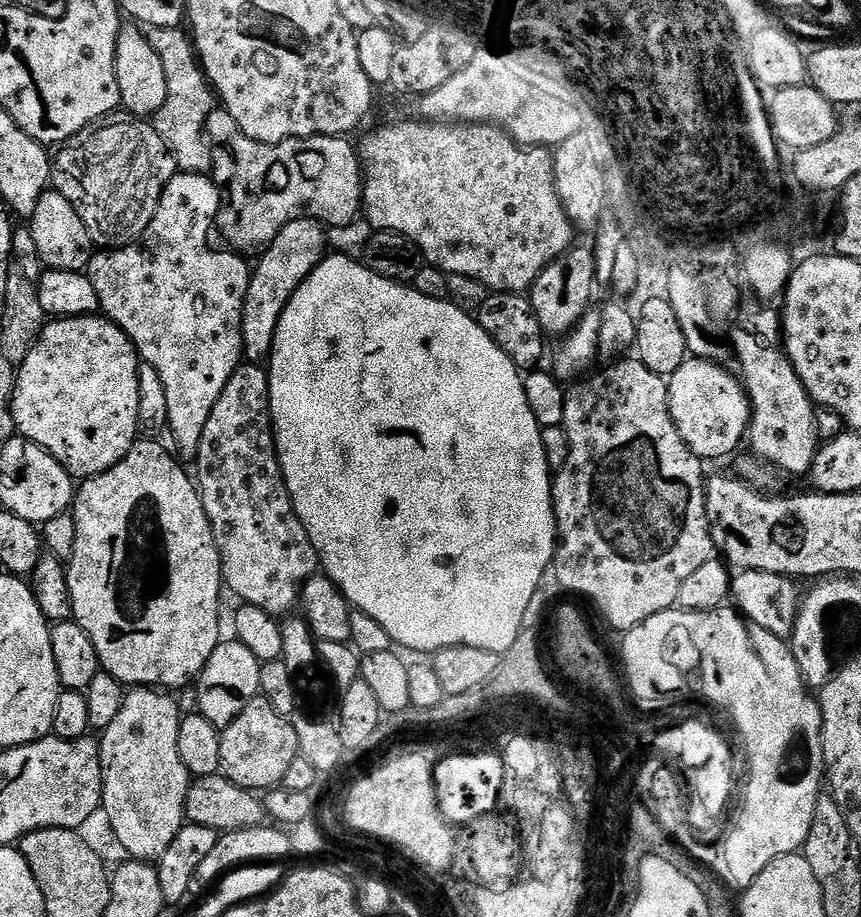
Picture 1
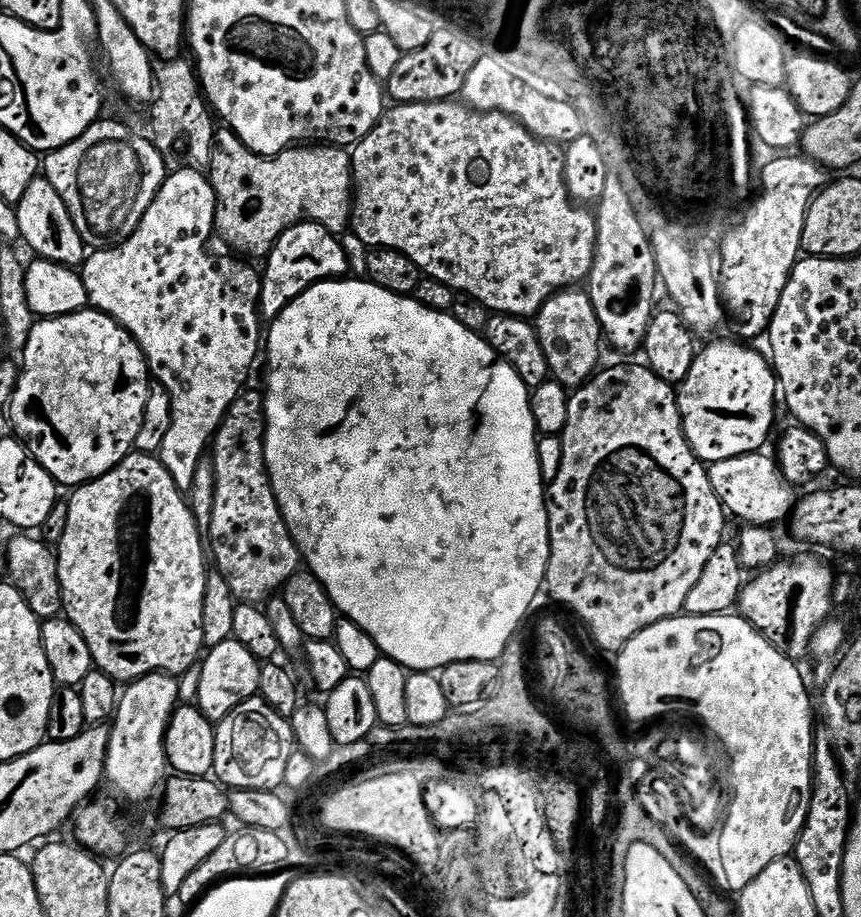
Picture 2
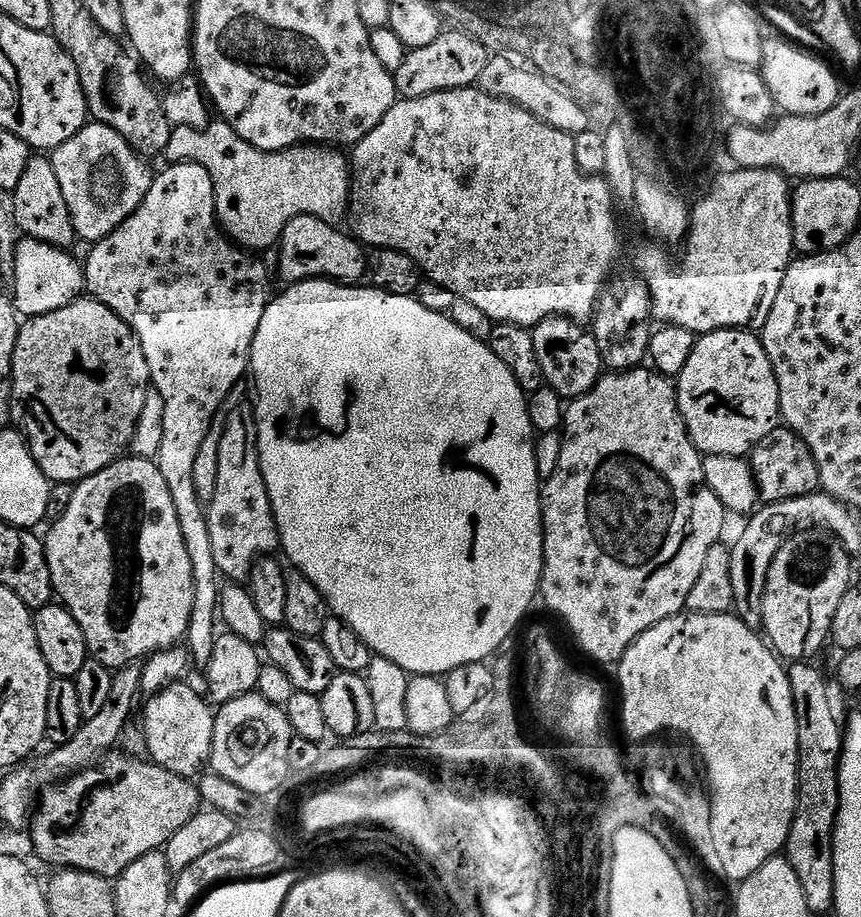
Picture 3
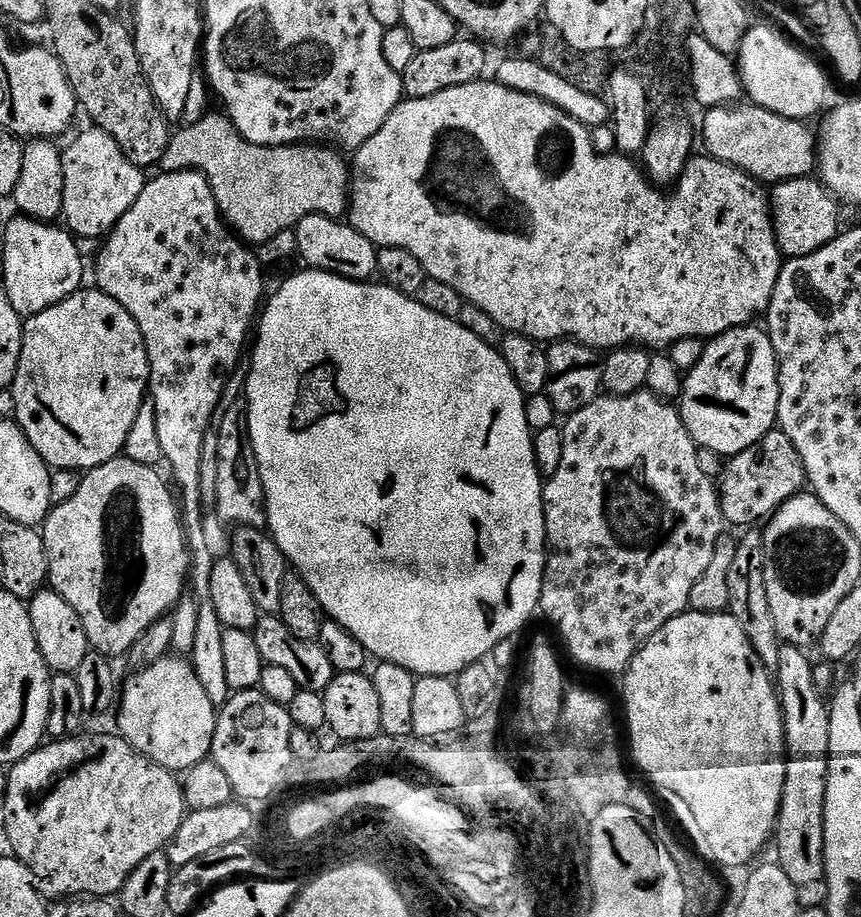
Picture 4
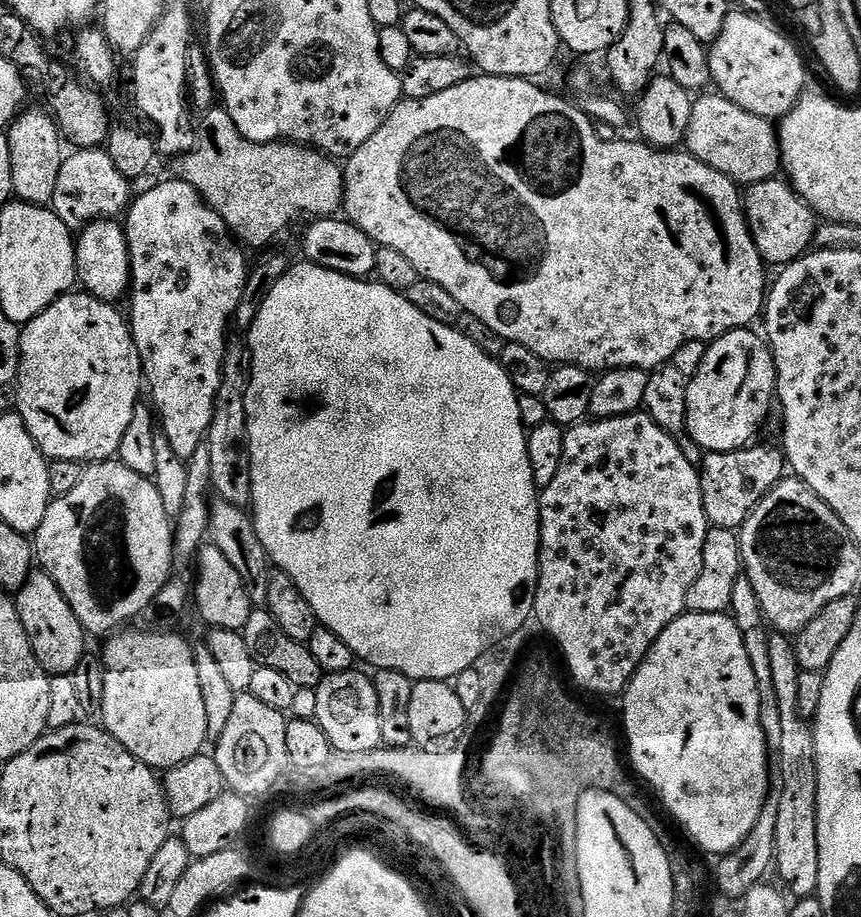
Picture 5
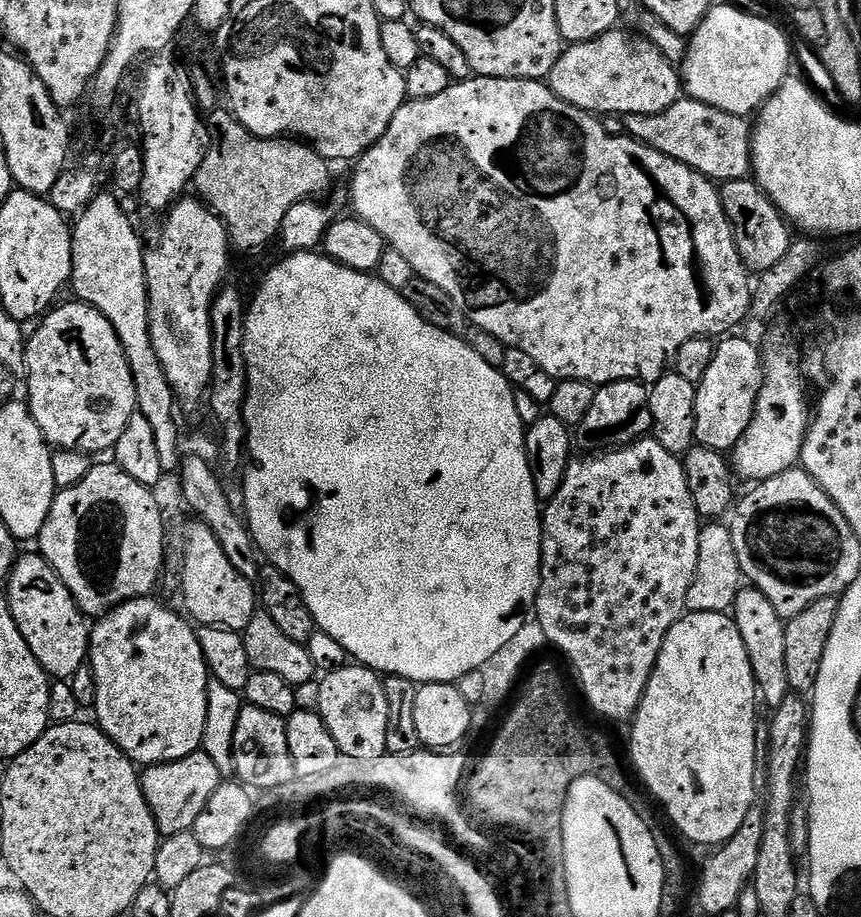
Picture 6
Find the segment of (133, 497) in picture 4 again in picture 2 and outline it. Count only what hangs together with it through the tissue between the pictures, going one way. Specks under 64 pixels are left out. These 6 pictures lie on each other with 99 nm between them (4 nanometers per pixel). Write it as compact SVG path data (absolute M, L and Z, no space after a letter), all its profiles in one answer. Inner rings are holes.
M133 451L122 463L114 466L106 474L102 474L97 480L79 485L71 496L72 500L67 501L66 534L62 534L58 545L58 578L61 582L61 598L66 619L80 631L82 638L86 638L86 646L90 646L93 665L117 682L131 682L152 672L181 674L180 672L190 671L192 667L193 671L197 667L198 657L206 648L206 643L204 644L204 599L208 596L210 564L206 559L206 544L202 539L201 525L200 528L196 525L196 516L188 509L188 504L184 501L187 500L185 493L181 492L178 486L174 486L174 478L170 478L170 470L166 470L159 455Z

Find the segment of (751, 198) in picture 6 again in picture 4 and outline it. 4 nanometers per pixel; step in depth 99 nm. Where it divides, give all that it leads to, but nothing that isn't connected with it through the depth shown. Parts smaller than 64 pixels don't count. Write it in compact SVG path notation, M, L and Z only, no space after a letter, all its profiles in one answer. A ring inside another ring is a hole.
M811 175L782 181L770 192L770 211L772 229L784 258L805 256L822 250L842 231L840 225L840 208L835 196Z

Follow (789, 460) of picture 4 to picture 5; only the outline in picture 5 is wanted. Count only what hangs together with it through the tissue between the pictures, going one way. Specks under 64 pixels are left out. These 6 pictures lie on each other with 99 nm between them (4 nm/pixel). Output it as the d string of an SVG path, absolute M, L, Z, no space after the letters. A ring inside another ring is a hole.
M756 447L739 448L733 452L704 453L704 459L701 461L698 471L700 473L700 485L702 486L702 506L706 506L706 518L711 527L740 529L746 522L746 518L758 506L758 502L762 498L766 498L766 494L770 494L770 490L774 490L778 481L785 479L786 461L783 451L779 447Z

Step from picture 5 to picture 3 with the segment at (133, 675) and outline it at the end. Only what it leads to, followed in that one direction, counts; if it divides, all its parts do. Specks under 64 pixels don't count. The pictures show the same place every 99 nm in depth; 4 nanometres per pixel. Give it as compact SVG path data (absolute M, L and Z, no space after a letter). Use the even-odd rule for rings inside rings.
M177 682L147 697L148 705L144 708L144 744L148 747L147 755L151 763L179 776L196 778L205 771L210 761L216 718L213 705L186 683Z

